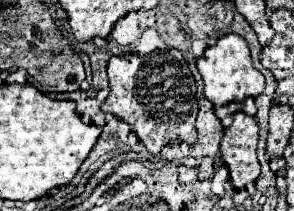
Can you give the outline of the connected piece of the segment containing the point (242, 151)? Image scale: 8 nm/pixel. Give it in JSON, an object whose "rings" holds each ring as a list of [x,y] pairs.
{"rings":[[[236,112],[232,118],[234,120],[224,130],[224,138],[220,142],[220,154],[230,170],[232,186],[240,190],[256,182],[260,176],[260,164],[256,158],[258,124],[244,112]]]}

